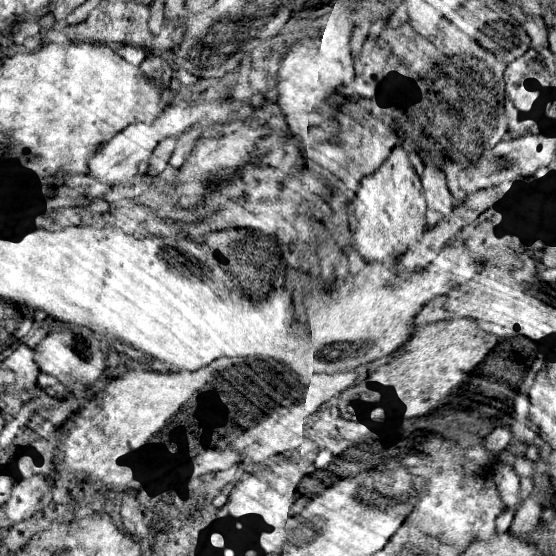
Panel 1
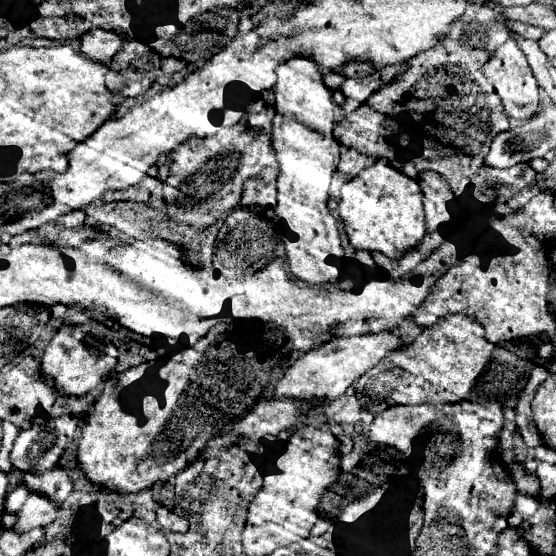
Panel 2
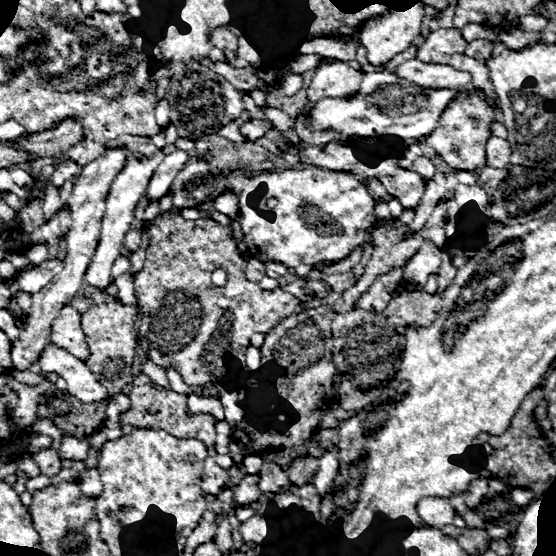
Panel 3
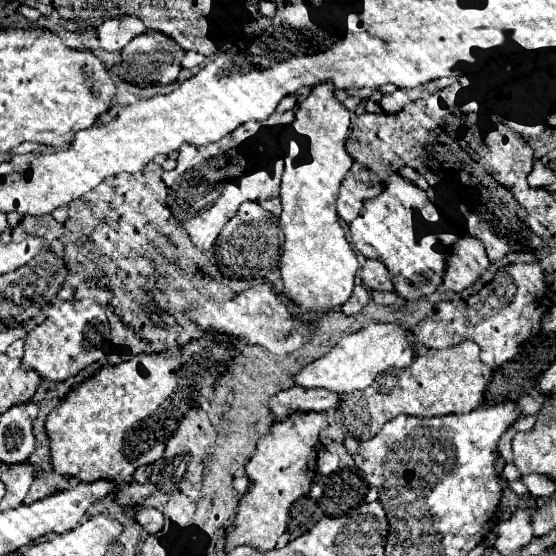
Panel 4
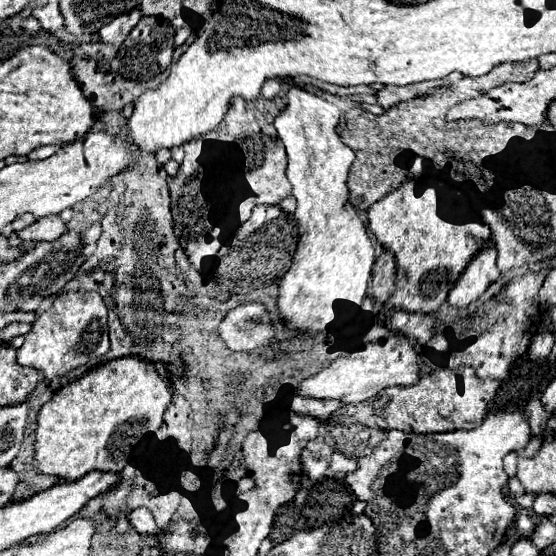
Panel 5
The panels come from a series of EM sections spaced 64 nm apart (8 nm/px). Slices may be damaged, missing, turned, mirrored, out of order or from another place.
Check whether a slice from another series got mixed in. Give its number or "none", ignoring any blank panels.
3

